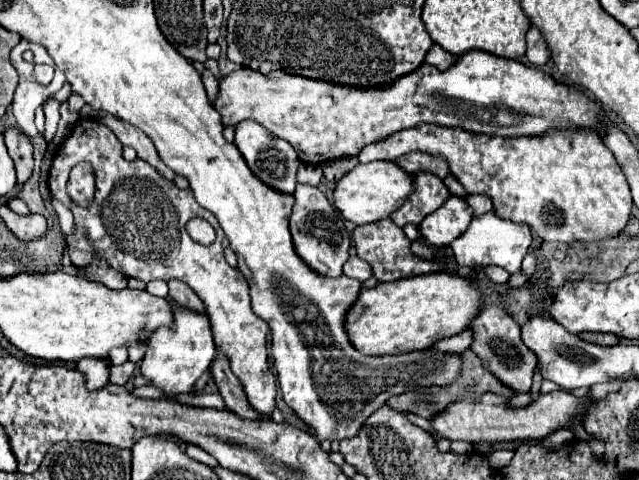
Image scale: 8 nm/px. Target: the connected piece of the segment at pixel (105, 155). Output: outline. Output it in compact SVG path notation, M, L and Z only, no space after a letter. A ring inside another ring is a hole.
M81 119L73 127L69 139L57 149L49 171L49 187L73 213L75 233L65 237L71 263L83 267L97 253L125 277L135 277L145 283L153 279L179 279L187 283L203 301L217 351L229 359L231 371L241 381L251 407L257 409L265 419L271 419L277 383L267 361L269 327L251 309L249 285L243 273L229 267L223 257L223 229L219 227L215 215L195 201L193 191L175 187L173 181L167 181L145 161L125 161L123 145L117 141L113 131L93 119ZM81 161L87 161L95 173L95 195L89 207L73 203L65 189L69 171ZM191 217L209 221L217 231L217 239L209 247L195 243L185 231L185 225ZM83 233L89 233L89 239L85 239Z

